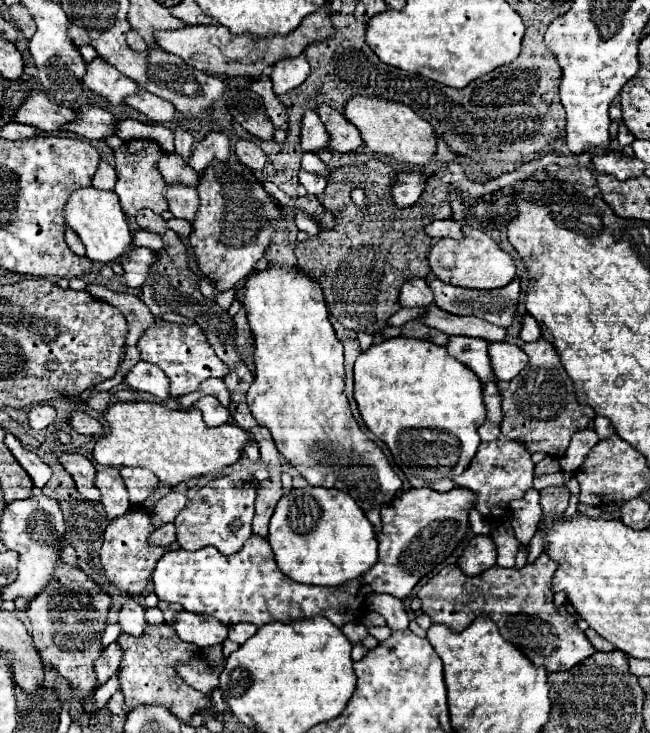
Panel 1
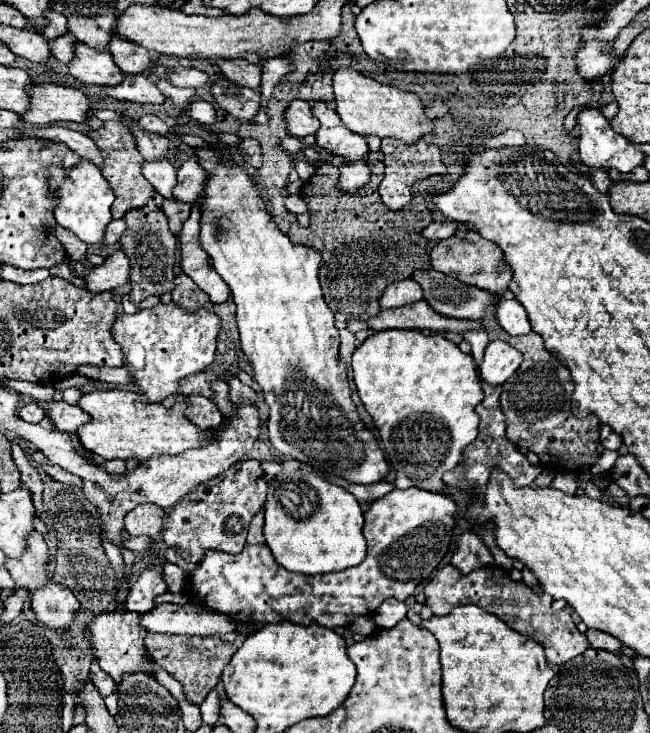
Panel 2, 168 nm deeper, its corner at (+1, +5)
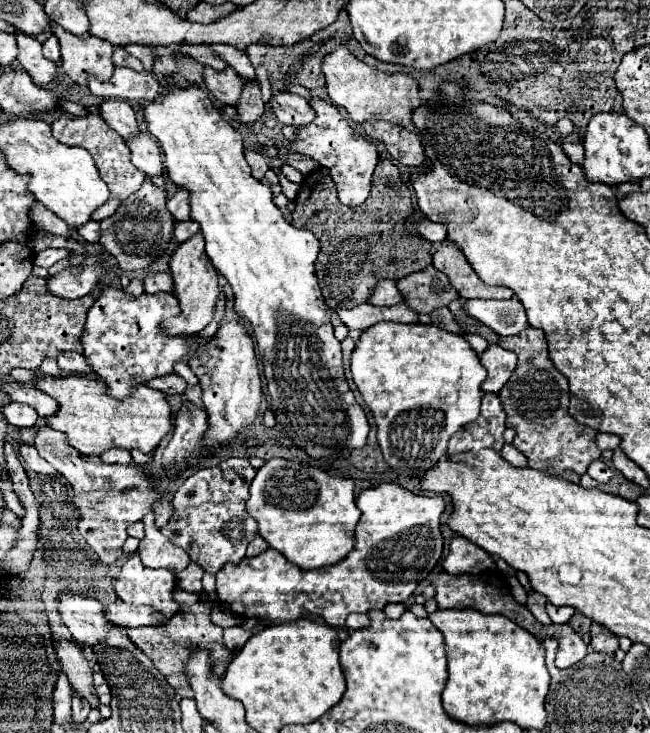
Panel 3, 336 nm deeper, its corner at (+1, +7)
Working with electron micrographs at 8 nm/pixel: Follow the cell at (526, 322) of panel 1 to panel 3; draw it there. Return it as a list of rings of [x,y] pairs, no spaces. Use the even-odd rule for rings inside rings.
[[[511,297],[507,301],[469,299],[463,303],[463,309],[469,317],[491,327],[497,335],[515,335],[527,327],[525,309],[517,301],[517,297]]]

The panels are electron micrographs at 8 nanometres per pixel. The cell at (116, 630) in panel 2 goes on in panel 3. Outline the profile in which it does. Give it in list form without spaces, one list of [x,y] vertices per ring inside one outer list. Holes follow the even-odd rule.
[[[59,595],[57,599],[61,621],[81,647],[95,647],[113,627],[105,619],[103,605],[97,599],[81,595]]]

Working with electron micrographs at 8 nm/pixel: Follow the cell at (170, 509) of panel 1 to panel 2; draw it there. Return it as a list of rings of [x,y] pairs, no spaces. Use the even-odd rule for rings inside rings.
[[[143,503],[137,505],[133,511],[125,517],[125,529],[129,535],[147,535],[157,537],[165,523],[165,511],[155,507],[155,503]]]

